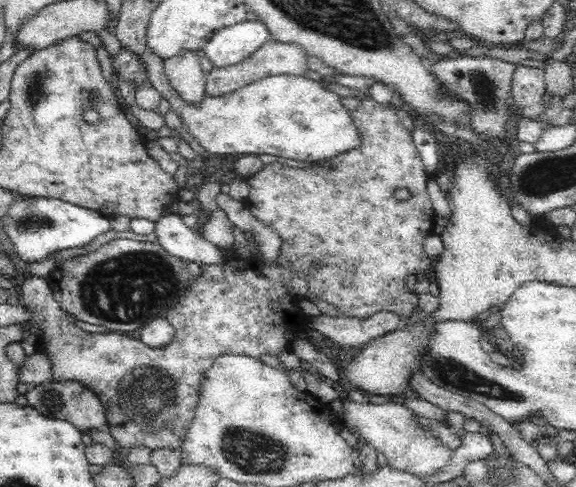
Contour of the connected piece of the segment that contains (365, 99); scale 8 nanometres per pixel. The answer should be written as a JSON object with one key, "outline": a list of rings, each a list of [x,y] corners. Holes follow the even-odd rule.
{"outline":[[[363,95],[359,105],[355,110],[349,113],[352,117],[353,123],[356,126],[356,131],[361,138],[361,145],[357,148],[349,149],[348,152],[341,153],[339,156],[333,156],[329,160],[313,161],[308,166],[291,167],[281,164],[280,162],[263,163],[261,169],[253,175],[245,176],[245,180],[249,186],[249,194],[246,198],[242,199],[241,204],[253,214],[253,218],[265,224],[267,228],[273,229],[281,238],[281,245],[279,245],[279,255],[275,261],[264,261],[260,251],[262,247],[258,245],[258,241],[250,234],[245,233],[244,238],[248,243],[249,255],[242,257],[237,252],[236,244],[233,243],[230,247],[221,248],[223,251],[223,261],[221,263],[205,263],[199,264],[201,273],[191,280],[191,284],[185,289],[184,296],[177,301],[167,313],[167,319],[171,322],[171,326],[176,331],[175,338],[165,345],[165,348],[149,348],[141,342],[141,339],[131,339],[123,335],[121,332],[110,333],[89,333],[76,325],[77,319],[63,311],[61,305],[57,303],[53,290],[50,288],[49,282],[41,276],[31,276],[27,278],[21,287],[23,293],[23,301],[31,310],[31,321],[41,330],[40,345],[37,353],[47,355],[49,362],[52,366],[52,382],[73,381],[79,382],[81,385],[88,387],[97,398],[100,399],[101,404],[104,406],[105,423],[109,428],[110,434],[113,436],[116,444],[120,449],[120,453],[126,453],[131,447],[147,447],[153,451],[157,448],[171,448],[171,450],[180,451],[180,447],[185,437],[186,430],[189,429],[190,422],[194,418],[194,410],[197,408],[199,401],[199,390],[201,389],[202,379],[205,377],[207,370],[211,369],[213,363],[223,355],[241,355],[253,357],[261,361],[265,355],[276,357],[282,353],[283,350],[291,349],[291,343],[295,343],[299,339],[299,334],[309,334],[309,323],[305,319],[309,319],[311,315],[305,314],[299,304],[303,301],[312,301],[310,296],[321,301],[331,302],[341,315],[356,317],[356,318],[370,318],[373,314],[389,310],[389,312],[396,313],[402,318],[408,318],[418,308],[419,293],[414,293],[409,285],[410,279],[417,273],[424,274],[429,271],[429,267],[435,262],[435,257],[428,255],[423,250],[423,241],[434,233],[435,217],[429,194],[426,190],[430,166],[426,166],[422,162],[419,150],[414,144],[413,137],[403,127],[399,116],[397,117],[396,111],[389,107],[389,104],[381,104],[373,100],[371,96]],[[397,189],[409,189],[411,191],[411,198],[407,200],[397,200],[395,198],[395,191]]]}

